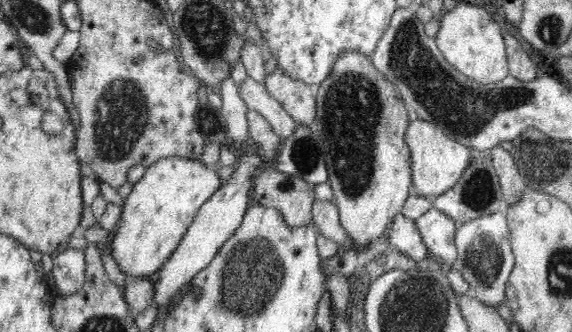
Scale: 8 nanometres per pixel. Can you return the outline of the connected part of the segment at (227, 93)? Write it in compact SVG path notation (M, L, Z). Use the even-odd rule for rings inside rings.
M233 78L225 80L220 85L223 107L221 113L227 123L227 135L233 142L245 146L250 139L249 124L247 121L248 107L239 93L240 86L235 84Z

